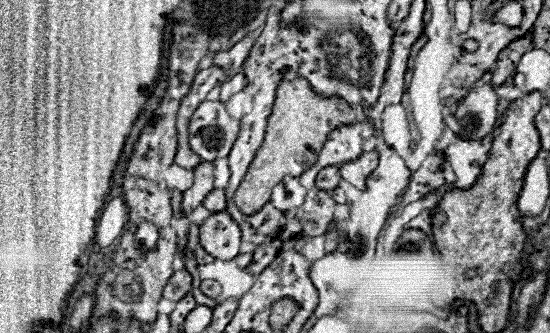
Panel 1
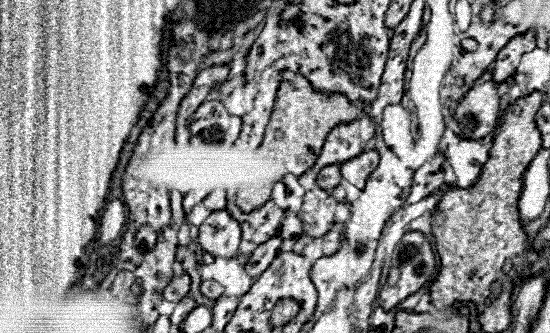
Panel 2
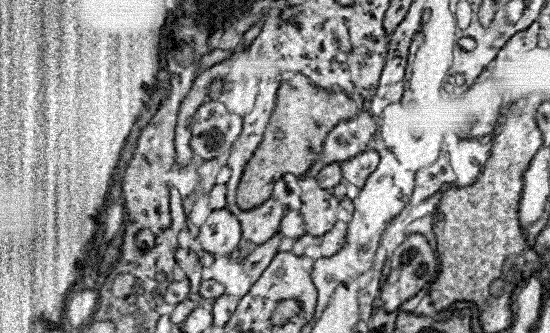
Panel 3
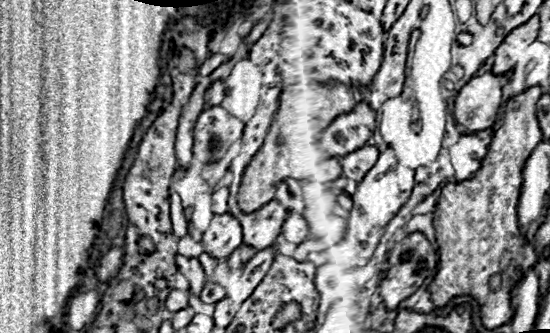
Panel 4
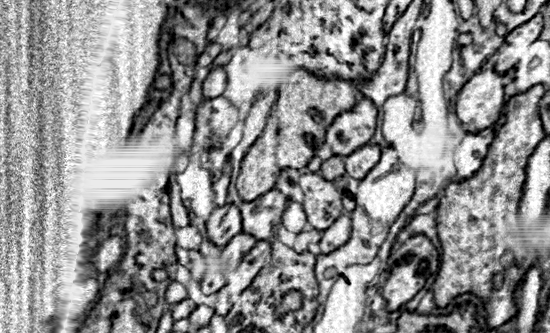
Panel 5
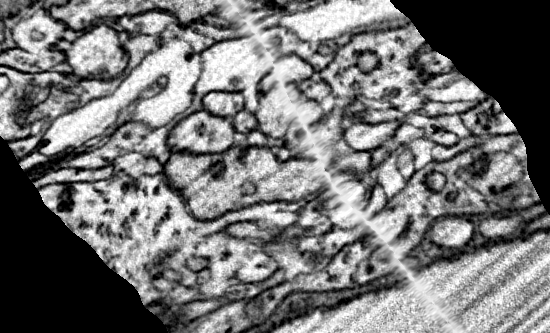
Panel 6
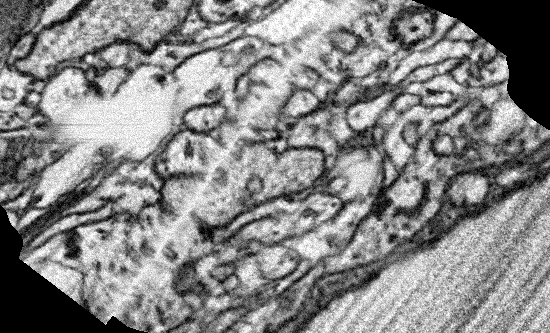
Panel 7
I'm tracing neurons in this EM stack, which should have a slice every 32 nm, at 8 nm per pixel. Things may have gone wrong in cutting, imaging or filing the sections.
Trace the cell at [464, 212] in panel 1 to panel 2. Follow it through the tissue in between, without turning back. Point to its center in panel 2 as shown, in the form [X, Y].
[482, 242]

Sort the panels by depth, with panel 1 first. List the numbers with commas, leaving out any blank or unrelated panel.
1, 2, 3, 4, 5, 6, 7

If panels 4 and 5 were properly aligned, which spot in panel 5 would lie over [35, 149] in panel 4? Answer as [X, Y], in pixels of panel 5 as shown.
[33, 150]

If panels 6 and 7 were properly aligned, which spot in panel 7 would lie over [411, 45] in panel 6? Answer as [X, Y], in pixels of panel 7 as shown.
[387, 16]

